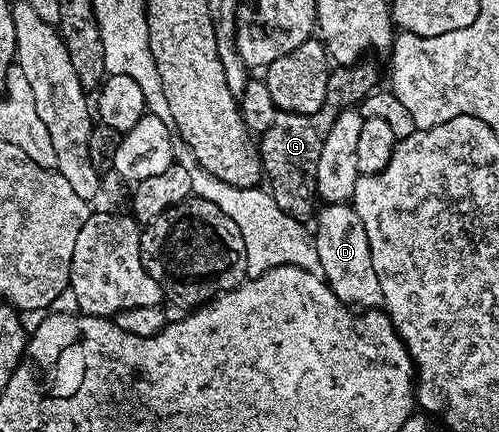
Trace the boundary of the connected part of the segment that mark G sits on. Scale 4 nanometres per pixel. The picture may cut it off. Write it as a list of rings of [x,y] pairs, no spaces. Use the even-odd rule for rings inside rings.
[[[360,60],[354,66],[335,66],[328,73],[325,104],[321,104],[317,112],[276,113],[269,128],[258,135],[257,145],[269,193],[277,200],[277,208],[281,208],[298,222],[307,224],[316,217],[317,160],[321,160],[321,147],[325,145],[325,136],[329,136],[329,128],[333,128],[333,120],[337,120],[342,110],[362,102],[378,87],[375,85],[379,82],[379,70],[373,63],[367,61],[371,60]]]

